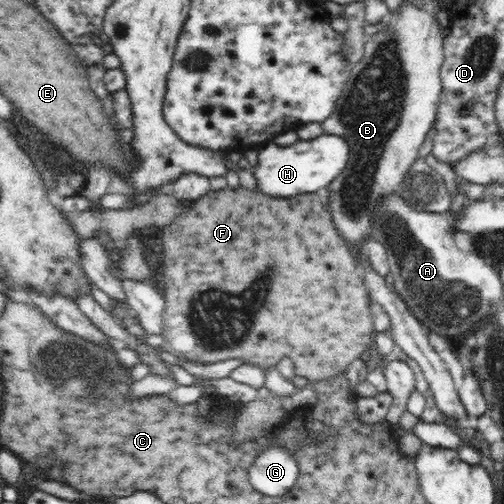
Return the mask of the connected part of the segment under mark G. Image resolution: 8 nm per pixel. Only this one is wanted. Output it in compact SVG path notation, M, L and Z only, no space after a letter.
M280 445L266 447L249 468L251 485L263 496L282 496L298 480L298 462Z

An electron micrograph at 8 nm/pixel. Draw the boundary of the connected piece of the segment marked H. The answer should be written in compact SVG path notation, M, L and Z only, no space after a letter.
M325 132L310 140L300 140L282 147L267 142L257 153L257 162L252 170L257 179L260 192L273 197L296 196L302 193L316 193L328 187L345 169L350 158L350 147L344 137L329 135Z

